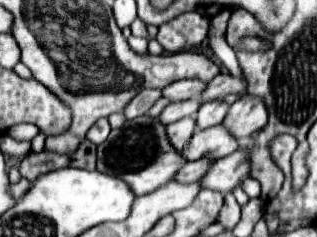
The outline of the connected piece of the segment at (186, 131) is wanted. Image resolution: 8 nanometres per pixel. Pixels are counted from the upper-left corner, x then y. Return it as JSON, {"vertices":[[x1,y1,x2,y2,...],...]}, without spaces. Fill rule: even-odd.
{"vertices":[[192,116,182,118,182,120,174,122,174,124,168,124,170,142,174,144,174,148,180,148,180,150,190,142,194,132,196,132,196,120]]}

